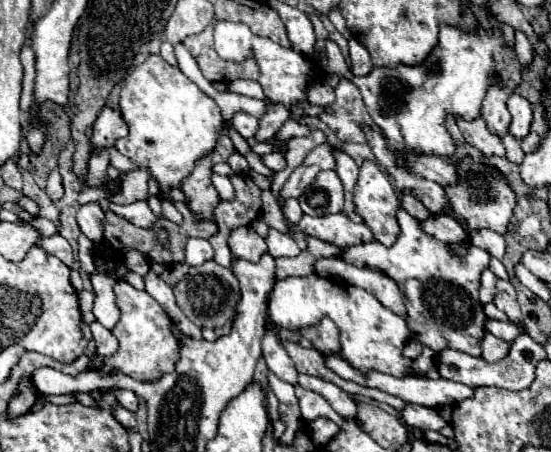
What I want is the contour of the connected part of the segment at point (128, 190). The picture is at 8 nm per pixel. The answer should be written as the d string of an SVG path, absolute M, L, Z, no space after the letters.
M144 169L140 171L130 171L130 177L124 181L122 185L122 195L112 195L110 201L116 205L128 205L140 199L146 199L148 195L148 173L144 173Z

